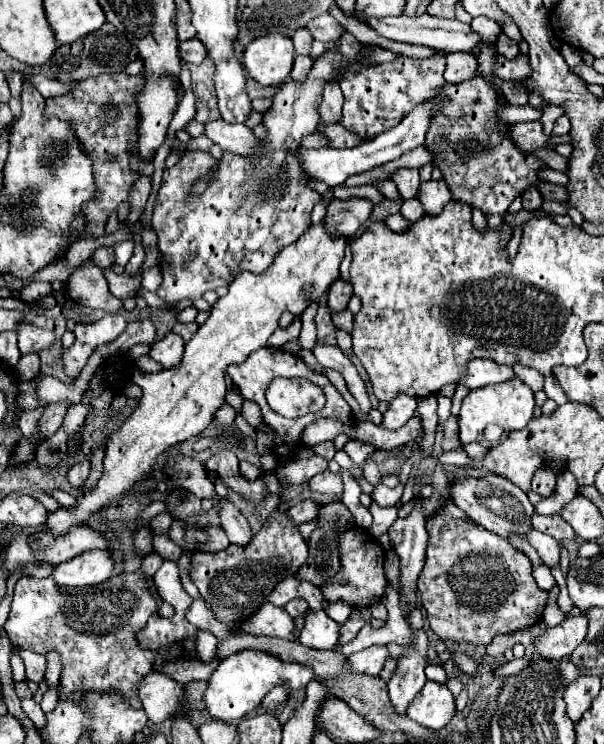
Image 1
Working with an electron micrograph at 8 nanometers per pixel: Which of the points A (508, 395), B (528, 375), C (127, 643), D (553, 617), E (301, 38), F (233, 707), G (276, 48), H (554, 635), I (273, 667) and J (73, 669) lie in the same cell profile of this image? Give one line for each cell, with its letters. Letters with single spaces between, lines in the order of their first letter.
A
B
C J
D
E
F I
G
H

